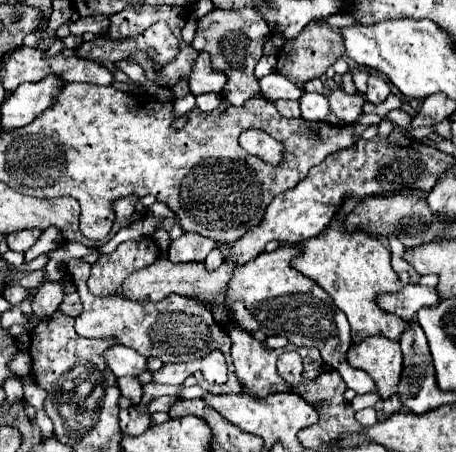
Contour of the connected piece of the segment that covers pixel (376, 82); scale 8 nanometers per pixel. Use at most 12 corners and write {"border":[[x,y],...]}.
{"border":[[376,72],[368,78],[366,98],[380,104],[388,98],[390,86]]}

